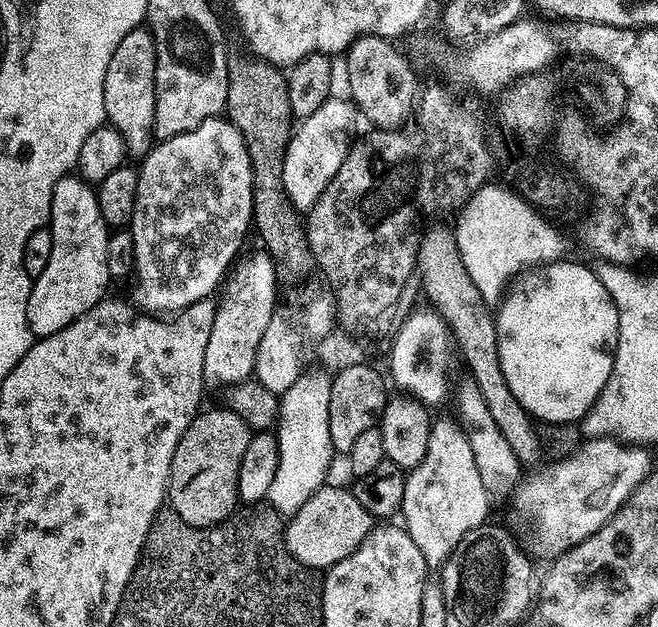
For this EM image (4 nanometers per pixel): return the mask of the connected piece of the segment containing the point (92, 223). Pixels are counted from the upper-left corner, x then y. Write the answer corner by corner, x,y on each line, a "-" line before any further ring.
63,176
54,186
50,231
50,262
46,262
46,270
33,279
30,302
26,302
26,322
36,338
58,334
58,330
82,318
82,314
109,295
106,246
110,225
102,218
96,188
83,176

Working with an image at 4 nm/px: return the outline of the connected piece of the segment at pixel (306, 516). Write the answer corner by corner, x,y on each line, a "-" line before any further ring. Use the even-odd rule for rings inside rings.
325,486
306,498
297,512
291,513
284,529
284,541
298,562
313,570
327,570
342,562
342,558
354,554
373,527
374,517
358,498
354,498
351,490

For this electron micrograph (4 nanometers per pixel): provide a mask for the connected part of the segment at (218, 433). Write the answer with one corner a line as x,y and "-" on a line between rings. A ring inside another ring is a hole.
227,406
201,411
190,422
174,450
166,493
167,503
182,522
213,528
237,511
238,470
253,435
253,429

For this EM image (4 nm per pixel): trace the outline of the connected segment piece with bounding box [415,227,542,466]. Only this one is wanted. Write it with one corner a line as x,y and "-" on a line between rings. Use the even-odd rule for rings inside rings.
451,227
434,228
425,231
420,237
420,249
416,255
415,269
420,274
420,284
424,287
424,292
428,295
427,303
432,305
436,312
448,323
448,328
452,331
452,338
455,347
458,349
458,356
464,359
464,364
468,367
471,383
478,386
478,394
482,394
482,402
486,402
486,410
490,410
491,417
494,418
495,425
502,432
502,438
506,438
510,450
520,460
521,465
536,464
542,457
542,445
540,443
540,433
533,417
514,398
514,390
506,386
506,374
502,374
502,362
498,362
498,334
496,333
496,322
493,315
488,311
487,305
478,294
478,290
472,282
470,276
466,274
466,268
462,266
460,251
456,242
456,233

